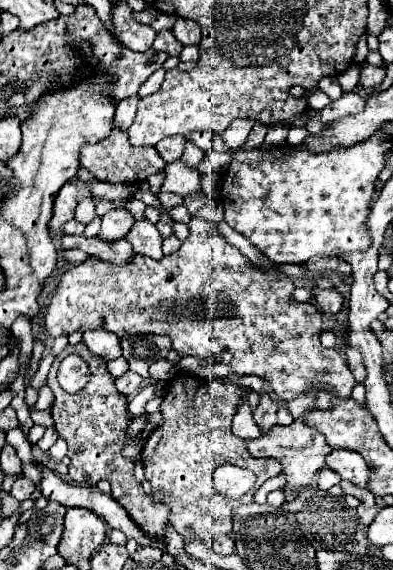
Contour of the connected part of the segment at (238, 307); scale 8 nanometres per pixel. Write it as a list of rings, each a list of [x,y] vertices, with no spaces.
[[[198,192],[196,198],[184,198],[184,206],[192,214],[188,224],[190,236],[178,252],[164,256],[160,262],[140,254],[136,254],[126,266],[90,258],[88,262],[64,272],[44,314],[48,336],[56,338],[60,334],[72,334],[78,328],[84,332],[106,328],[118,338],[142,332],[166,334],[174,342],[174,350],[180,356],[198,356],[206,362],[222,362],[230,366],[234,374],[260,376],[272,384],[272,392],[278,400],[292,400],[292,396],[302,396],[308,388],[332,388],[336,396],[350,398],[352,388],[358,382],[354,380],[346,358],[320,344],[322,314],[312,304],[300,304],[290,298],[294,284],[286,274],[262,272],[256,264],[242,256],[236,246],[222,238],[216,224],[198,218],[196,212],[208,200],[208,194],[204,192]]]

